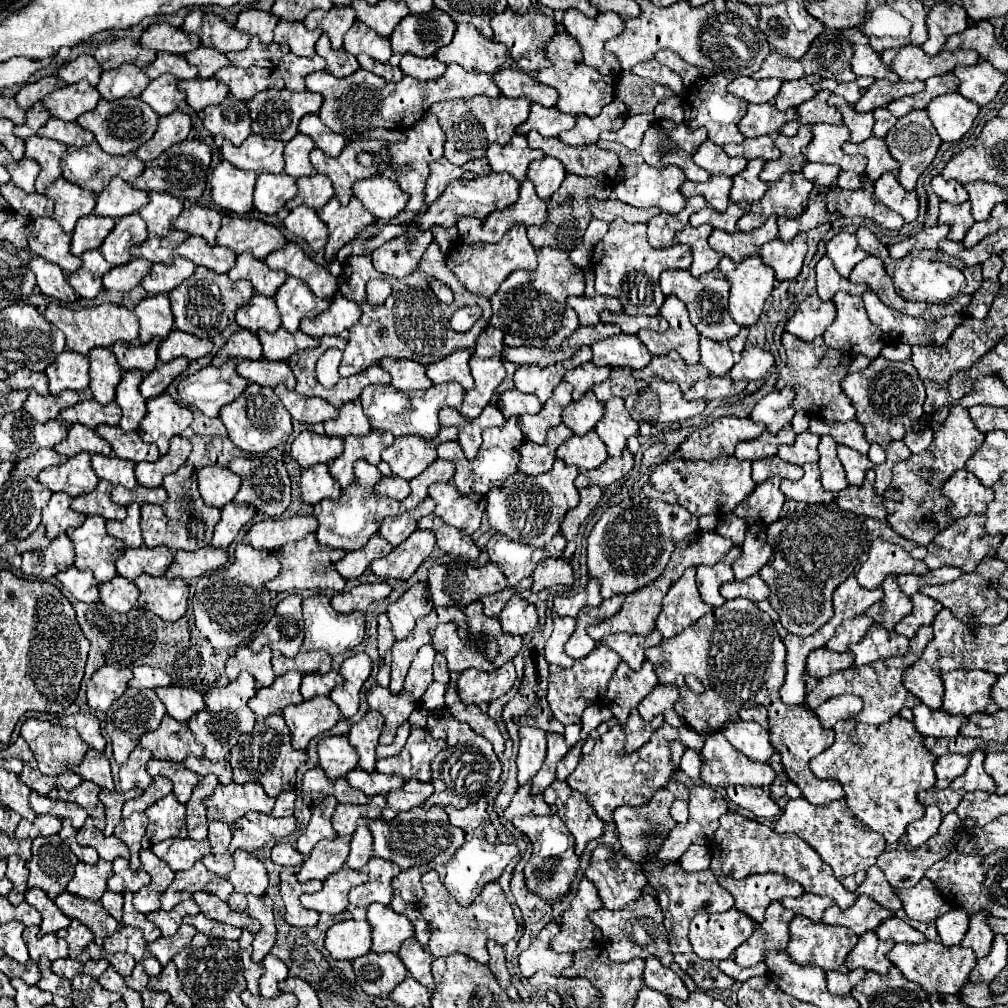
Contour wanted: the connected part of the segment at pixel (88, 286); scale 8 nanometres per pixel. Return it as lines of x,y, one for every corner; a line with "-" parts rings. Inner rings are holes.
89,250
87,254
81,256
81,260
83,260
83,266
73,274
69,274
67,282
81,298
95,298
103,288
101,276
107,270
111,270
111,264
107,264
107,260
99,250

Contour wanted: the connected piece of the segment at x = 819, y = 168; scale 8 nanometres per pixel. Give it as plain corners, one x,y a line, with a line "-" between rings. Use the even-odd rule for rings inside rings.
809,162
805,168
803,168
803,174
807,180
815,182
815,184
821,184
821,186
831,186
837,176
839,176
839,166
831,166
831,164
813,164

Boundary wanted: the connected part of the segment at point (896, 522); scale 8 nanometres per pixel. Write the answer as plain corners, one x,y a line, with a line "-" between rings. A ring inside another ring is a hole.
951,406
947,422
943,422
935,430
935,440
931,442
931,448
919,454
913,454
909,460
895,464
891,490
883,494
885,496
883,504
887,508
889,526
901,536
927,546
935,538
937,532
953,524
953,518
947,518
949,500
947,498
943,500
939,488
955,470
965,466
965,462
975,454
975,450
983,444
983,440
985,440
985,434
975,428
967,408
-
919,500
923,500
921,506
917,504

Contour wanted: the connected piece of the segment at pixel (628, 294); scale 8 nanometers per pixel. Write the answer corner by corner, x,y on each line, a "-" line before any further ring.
615,218
609,224
609,232
593,250
593,270
595,270
595,290
597,294
613,296
623,304
627,314
655,316
659,314
665,296
659,288
659,274
663,270
679,270
691,266
691,248
685,244
675,244
671,248
657,250
647,242
645,224
627,224

